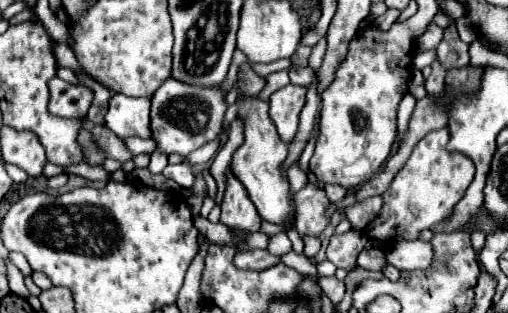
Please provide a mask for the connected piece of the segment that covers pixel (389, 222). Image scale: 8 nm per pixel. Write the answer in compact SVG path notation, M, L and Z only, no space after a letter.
M446 128L430 132L416 144L408 162L394 176L390 188L382 194L382 210L364 230L368 238L380 240L384 244L400 240L418 240L422 230L432 228L450 216L452 208L464 196L466 188L474 178L474 166L470 158L464 158L464 154L450 154L446 150L446 144Z

